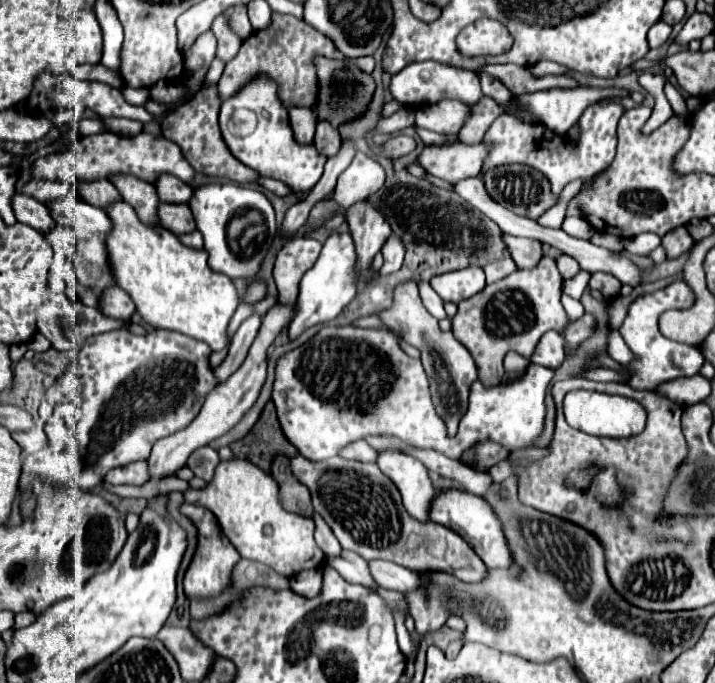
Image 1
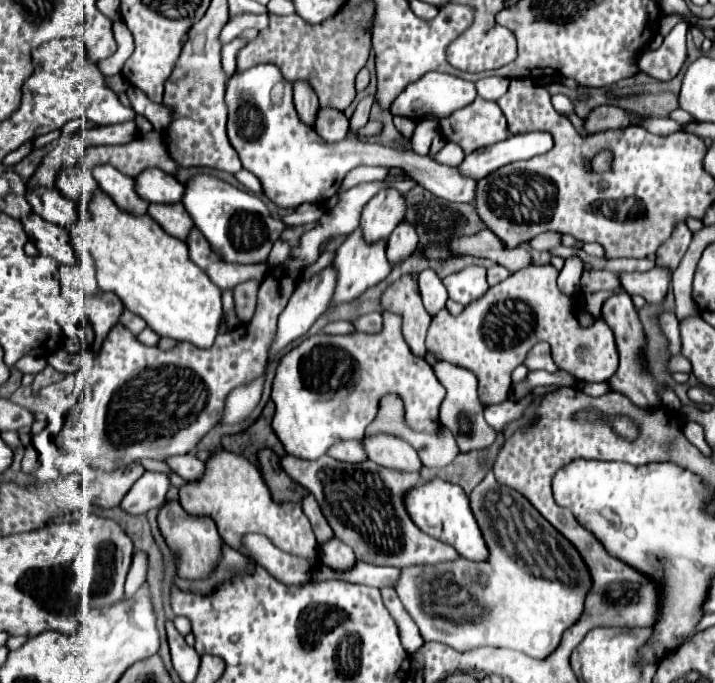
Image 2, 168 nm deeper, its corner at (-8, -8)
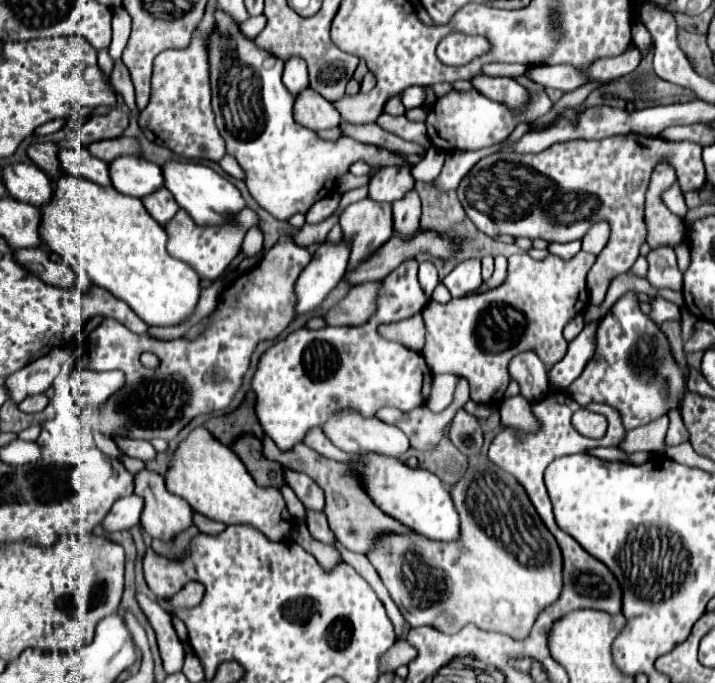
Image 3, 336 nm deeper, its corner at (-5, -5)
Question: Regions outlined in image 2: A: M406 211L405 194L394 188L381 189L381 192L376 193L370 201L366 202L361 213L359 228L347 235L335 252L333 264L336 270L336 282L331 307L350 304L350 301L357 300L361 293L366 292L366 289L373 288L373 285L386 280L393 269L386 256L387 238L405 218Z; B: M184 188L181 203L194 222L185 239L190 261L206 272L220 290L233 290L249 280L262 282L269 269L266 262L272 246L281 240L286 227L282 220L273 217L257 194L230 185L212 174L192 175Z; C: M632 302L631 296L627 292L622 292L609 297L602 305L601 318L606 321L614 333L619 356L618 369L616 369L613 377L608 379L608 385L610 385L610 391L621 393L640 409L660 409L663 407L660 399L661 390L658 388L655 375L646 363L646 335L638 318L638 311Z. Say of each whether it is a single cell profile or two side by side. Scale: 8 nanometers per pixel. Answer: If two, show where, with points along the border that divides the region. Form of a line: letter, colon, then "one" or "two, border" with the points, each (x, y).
A: two, border (359, 228), (362, 231), (362, 236), (369, 243), (379, 239), (386, 240)
B: two, border (194, 225), (209, 245), (225, 260), (235, 263), (265, 263)
C: one

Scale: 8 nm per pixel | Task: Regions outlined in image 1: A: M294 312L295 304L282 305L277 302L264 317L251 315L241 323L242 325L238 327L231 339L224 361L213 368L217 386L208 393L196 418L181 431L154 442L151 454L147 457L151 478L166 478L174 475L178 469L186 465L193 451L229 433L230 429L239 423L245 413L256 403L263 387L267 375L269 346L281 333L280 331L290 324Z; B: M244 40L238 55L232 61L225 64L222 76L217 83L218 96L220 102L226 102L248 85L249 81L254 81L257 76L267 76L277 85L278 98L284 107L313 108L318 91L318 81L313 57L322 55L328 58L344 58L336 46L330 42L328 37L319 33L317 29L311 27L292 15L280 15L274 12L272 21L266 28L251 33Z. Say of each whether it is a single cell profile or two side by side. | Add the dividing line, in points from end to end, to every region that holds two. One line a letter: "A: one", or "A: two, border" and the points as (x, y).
A: two, border (263, 317), (246, 356), (223, 382), (217, 384)
B: one

